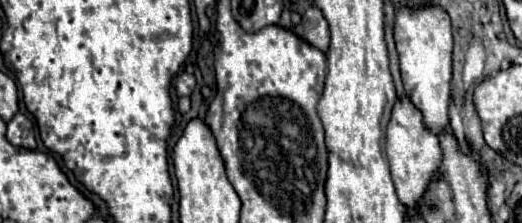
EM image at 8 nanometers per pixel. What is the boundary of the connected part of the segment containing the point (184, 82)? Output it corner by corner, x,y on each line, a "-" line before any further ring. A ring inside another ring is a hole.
180,73
180,75
176,77
176,83
174,83
174,87
176,87
176,95
178,95
178,97
182,97
182,95
190,95
192,89
194,89
194,85
196,85
194,75

